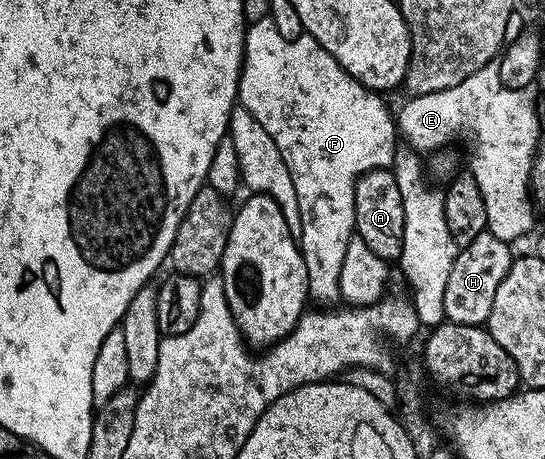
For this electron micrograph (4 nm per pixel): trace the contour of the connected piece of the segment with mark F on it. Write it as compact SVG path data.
M269 17L248 26L243 42L238 102L269 133L285 159L300 210L297 242L307 270L307 298L323 309L334 308L341 299L341 263L346 245L355 235L355 180L370 171L390 168L395 161L397 119L383 99L386 98L380 92L371 91L349 77L349 73L337 65L337 61L312 35L304 33L293 41L285 41Z

